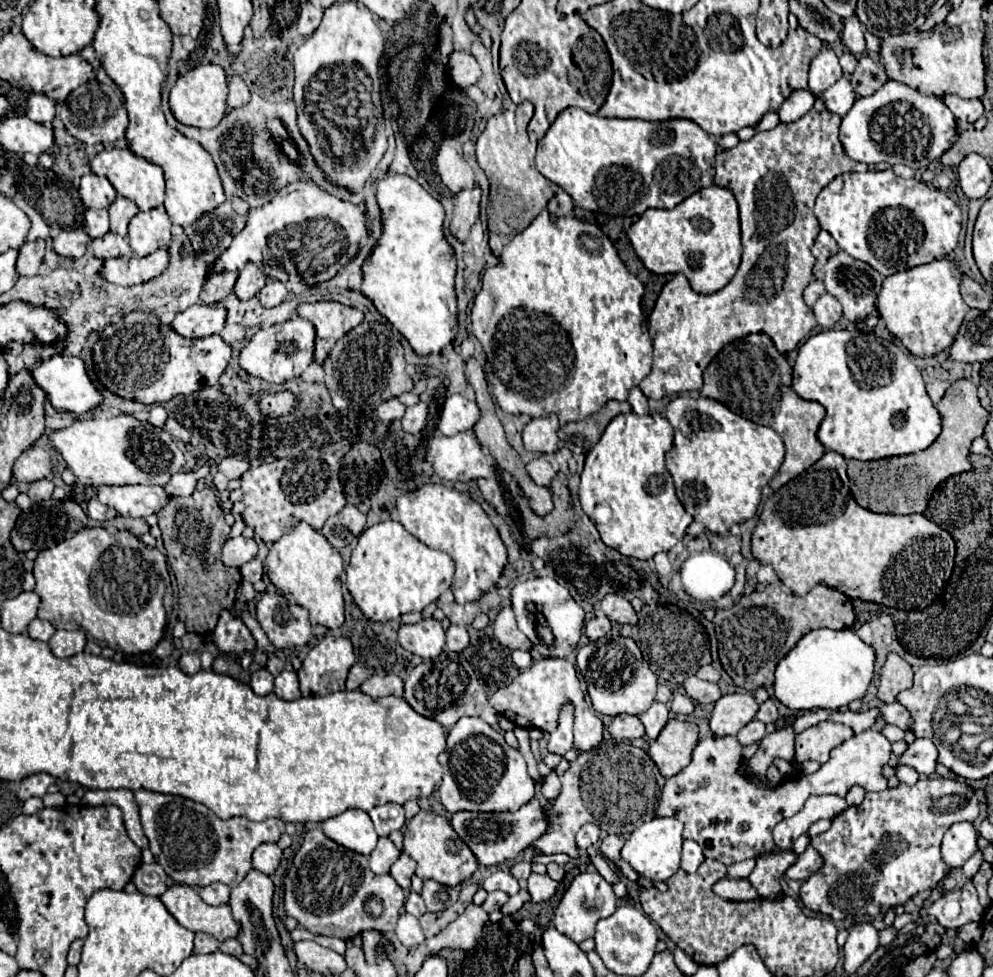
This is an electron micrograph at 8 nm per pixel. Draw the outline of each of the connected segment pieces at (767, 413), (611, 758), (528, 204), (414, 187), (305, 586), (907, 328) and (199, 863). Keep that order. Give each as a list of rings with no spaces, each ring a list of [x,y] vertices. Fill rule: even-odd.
[[[752,333],[744,339],[728,343],[706,367],[702,397],[710,397],[732,409],[734,413],[772,427],[786,445],[786,459],[778,475],[770,481],[770,487],[776,491],[812,463],[824,455],[824,445],[818,441],[816,431],[826,415],[824,407],[816,401],[806,401],[798,397],[792,389],[792,367],[766,333]]]
[[[602,741],[596,749],[580,753],[560,779],[562,789],[558,797],[548,799],[550,807],[544,807],[548,829],[532,843],[532,847],[546,855],[566,853],[578,857],[574,837],[584,823],[598,825],[604,833],[632,833],[644,821],[654,817],[656,801],[662,791],[662,775],[654,761],[644,749],[632,747],[628,741]]]
[[[504,110],[502,115],[488,119],[486,129],[476,141],[476,159],[490,183],[490,207],[488,207],[488,235],[490,249],[494,255],[500,255],[504,245],[520,231],[524,231],[534,217],[546,207],[546,203],[555,195],[559,187],[546,181],[538,173],[535,165],[537,142],[531,142],[528,133],[518,131],[516,110]],[[544,189],[544,191],[542,191]]]
[[[390,175],[376,185],[376,201],[382,213],[382,235],[372,249],[372,255],[366,257],[362,265],[362,285],[360,291],[368,297],[380,315],[384,315],[392,327],[396,327],[410,347],[418,355],[430,355],[444,349],[454,341],[458,333],[456,319],[456,293],[454,293],[454,275],[456,275],[456,257],[448,241],[444,239],[444,207],[430,193],[422,189],[418,181],[408,175]]]
[[[300,523],[270,547],[266,565],[272,585],[280,589],[286,599],[294,599],[298,605],[308,609],[312,625],[338,629],[344,623],[344,599],[340,581],[340,576],[345,574],[343,560],[320,531],[312,529],[308,523]]]
[[[936,259],[916,269],[906,269],[884,279],[878,293],[878,313],[884,319],[888,331],[900,339],[900,343],[918,357],[930,357],[948,349],[954,335],[968,313],[968,305],[960,295],[960,269],[948,259]]]
[[[138,789],[134,795],[156,863],[160,863],[166,875],[176,883],[190,887],[206,887],[216,881],[236,887],[252,869],[252,851],[260,843],[278,841],[284,833],[284,821],[280,819],[256,823],[244,817],[232,817],[222,821],[206,805],[178,795],[164,795],[146,789]]]

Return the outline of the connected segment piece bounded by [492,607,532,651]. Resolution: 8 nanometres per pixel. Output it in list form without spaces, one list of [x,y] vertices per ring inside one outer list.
[[[510,607],[500,609],[500,613],[496,615],[496,619],[492,623],[492,629],[494,629],[494,637],[510,651],[514,651],[514,649],[530,651],[532,649],[532,641],[516,627],[516,617]]]

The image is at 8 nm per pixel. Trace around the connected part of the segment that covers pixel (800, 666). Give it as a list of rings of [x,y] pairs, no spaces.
[[[814,629],[806,633],[792,651],[778,663],[774,695],[788,709],[828,709],[836,711],[854,699],[864,699],[874,675],[874,649],[866,645],[854,629]]]

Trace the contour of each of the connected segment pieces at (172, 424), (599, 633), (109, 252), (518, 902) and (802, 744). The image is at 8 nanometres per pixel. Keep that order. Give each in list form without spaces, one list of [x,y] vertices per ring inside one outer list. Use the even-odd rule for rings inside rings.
[[[168,419],[168,423],[166,423],[166,427],[164,427],[172,437],[176,437],[178,441],[182,441],[182,443],[186,443],[186,445],[190,445],[190,433],[178,423],[178,421],[174,421],[174,419]]]
[[[598,611],[594,619],[586,621],[586,625],[584,625],[584,633],[588,635],[590,641],[596,641],[596,639],[604,637],[606,633],[610,633],[610,619],[608,619],[604,613]]]
[[[106,233],[104,237],[98,237],[90,243],[92,251],[100,259],[110,259],[110,257],[122,257],[122,255],[132,255],[130,245],[124,237],[116,233]]]
[[[522,889],[520,893],[516,893],[516,895],[512,895],[504,905],[502,905],[502,915],[512,915],[512,913],[516,913],[526,901],[530,901],[530,895],[528,895],[528,891],[526,889]]]
[[[822,721],[814,727],[808,727],[806,731],[796,735],[796,761],[818,761],[826,763],[830,759],[830,751],[850,739],[854,731],[842,723]]]

